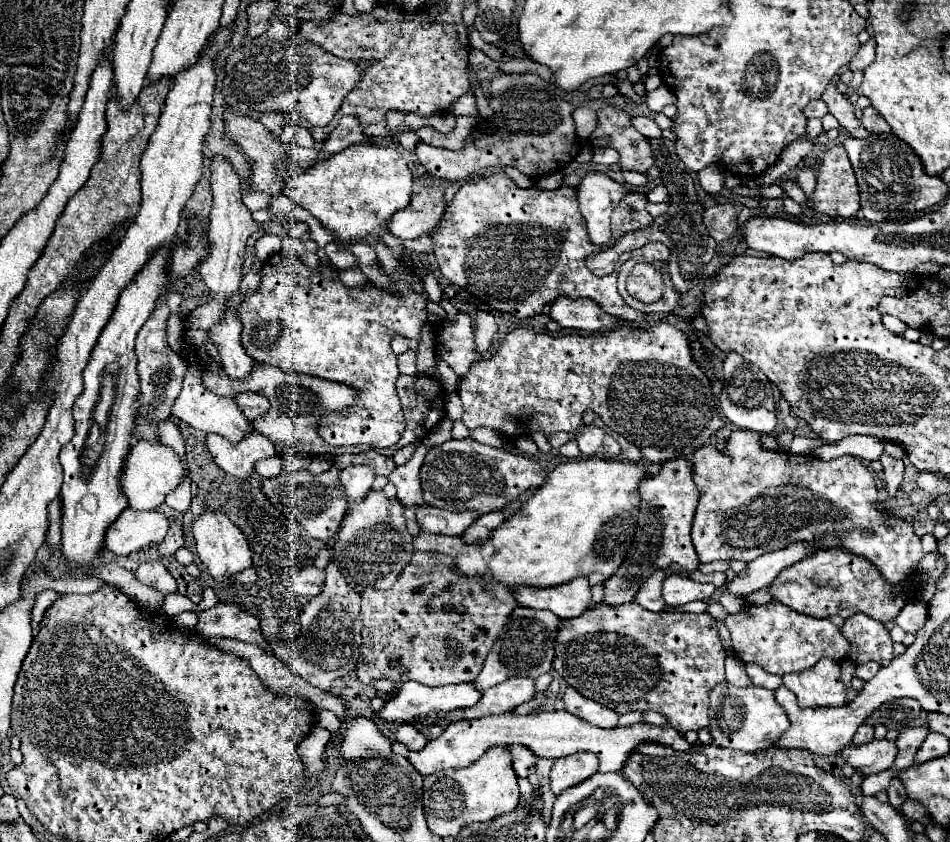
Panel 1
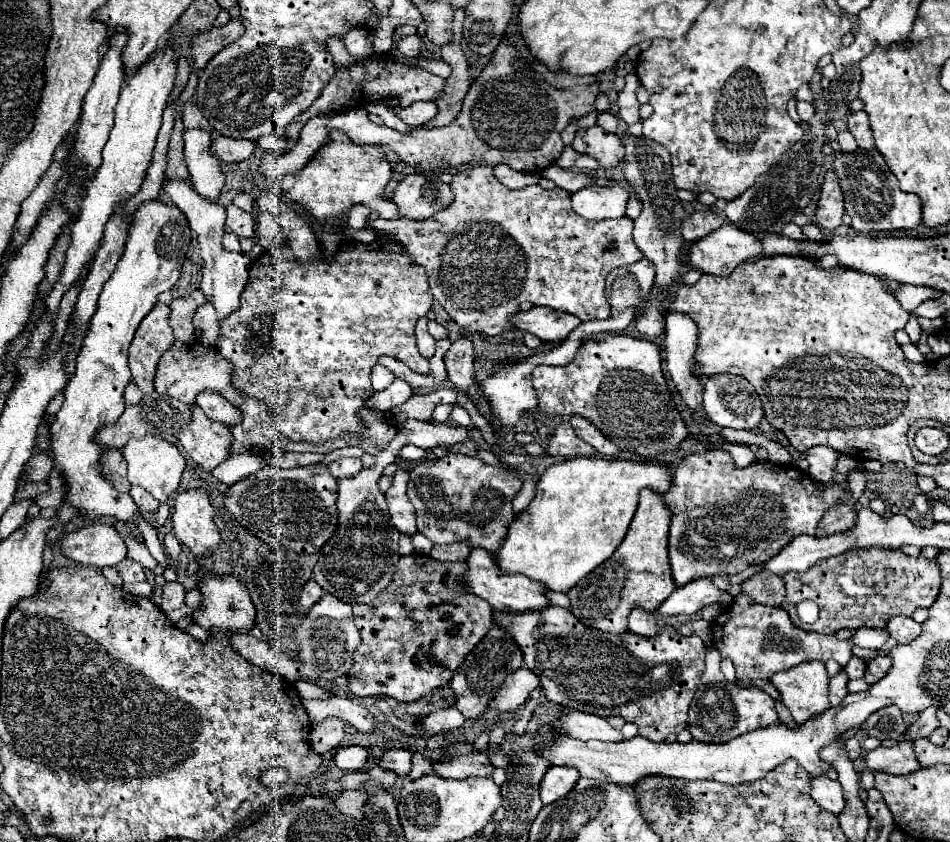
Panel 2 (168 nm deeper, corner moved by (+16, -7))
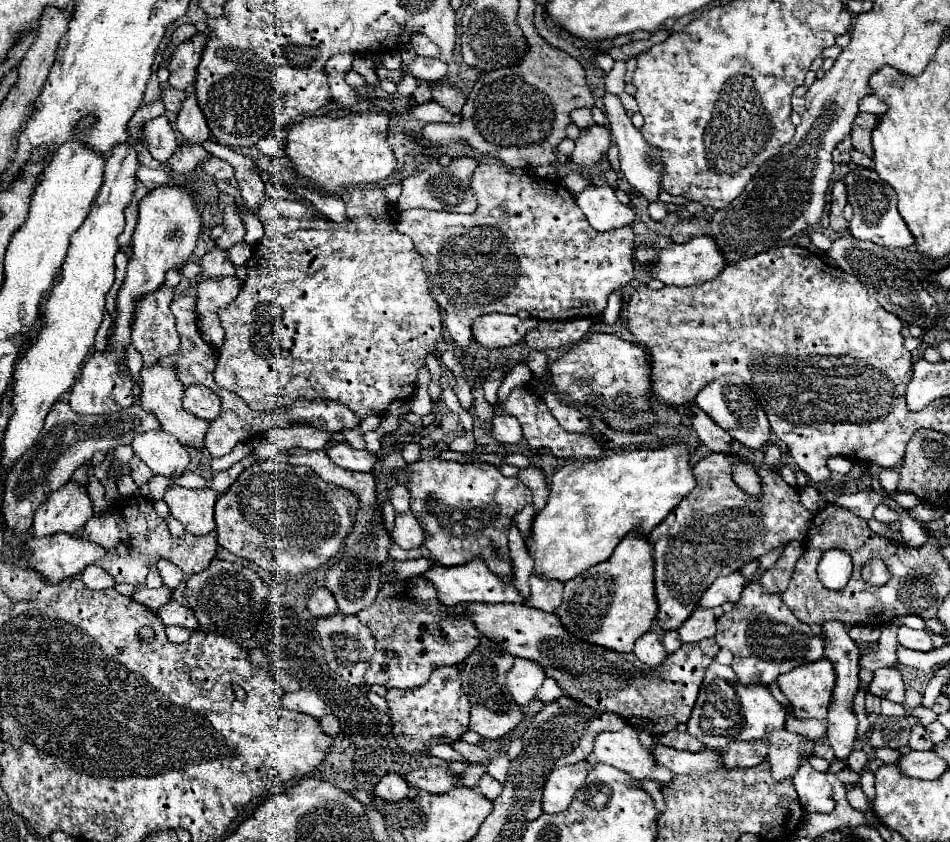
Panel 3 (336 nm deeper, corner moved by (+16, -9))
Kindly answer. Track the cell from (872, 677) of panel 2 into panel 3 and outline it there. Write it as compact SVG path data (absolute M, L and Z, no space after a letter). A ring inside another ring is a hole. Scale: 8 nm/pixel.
M878 668L870 682L870 692L880 698L888 698L892 702L904 700L904 678L898 668Z

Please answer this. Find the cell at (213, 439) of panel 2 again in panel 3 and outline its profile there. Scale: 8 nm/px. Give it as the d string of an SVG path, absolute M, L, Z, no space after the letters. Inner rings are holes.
M154 364L150 368L142 368L142 406L144 406L144 410L154 412L162 424L162 430L176 436L180 440L180 444L184 444L188 448L204 450L206 448L204 434L208 430L208 420L196 418L194 414L184 410L182 398L184 398L184 386L176 380L176 374L172 368L162 368L158 364Z

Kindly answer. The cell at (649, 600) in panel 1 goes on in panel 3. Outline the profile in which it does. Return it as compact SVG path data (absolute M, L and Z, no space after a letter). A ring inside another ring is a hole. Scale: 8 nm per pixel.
M646 632L644 638L638 638L636 640L636 646L634 646L634 654L650 664L650 666L658 666L660 662L664 662L666 658L666 652L664 652L664 646L660 642L660 638L654 634L654 632Z

